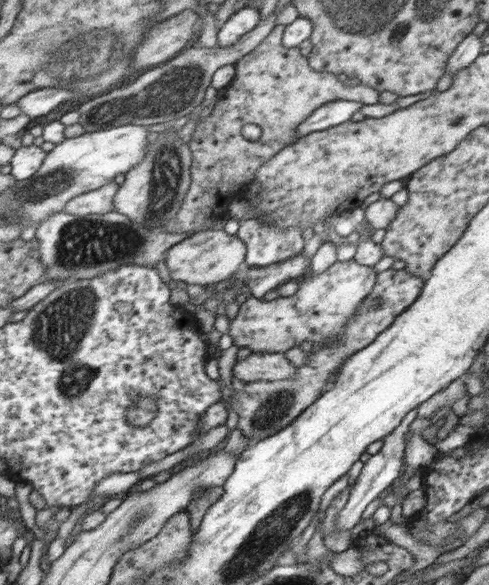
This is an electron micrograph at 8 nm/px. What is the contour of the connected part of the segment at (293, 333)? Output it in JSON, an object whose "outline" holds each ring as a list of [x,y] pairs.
{"outline":[[[353,259],[335,261],[325,272],[301,280],[297,290],[289,297],[262,301],[251,297],[239,306],[237,316],[229,322],[228,334],[237,347],[247,347],[252,353],[284,353],[303,340],[312,342],[313,348],[331,344],[344,333],[357,308],[375,286],[378,274],[369,266]]]}

